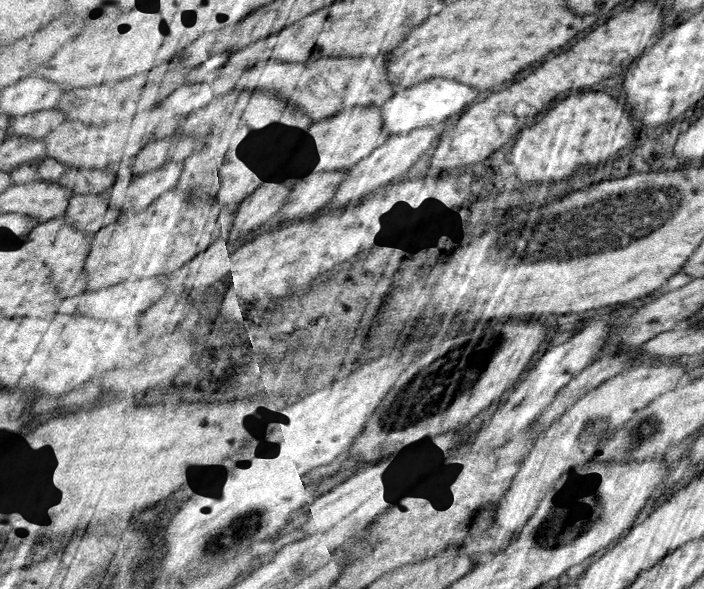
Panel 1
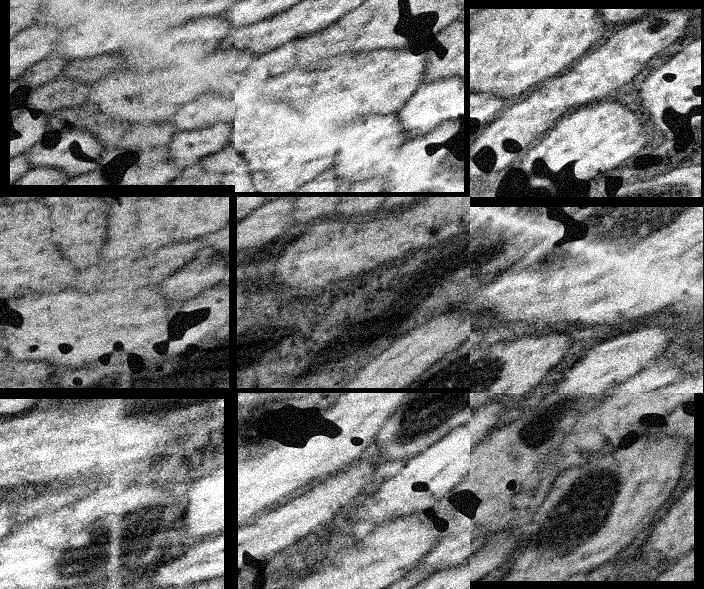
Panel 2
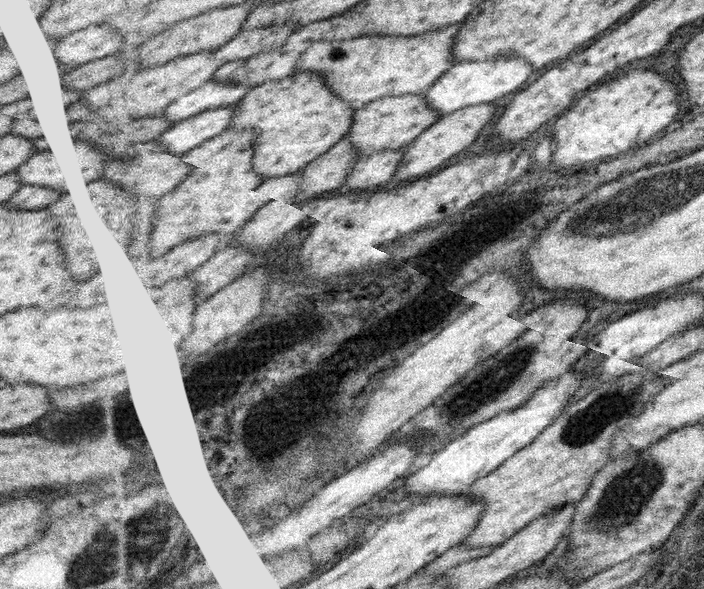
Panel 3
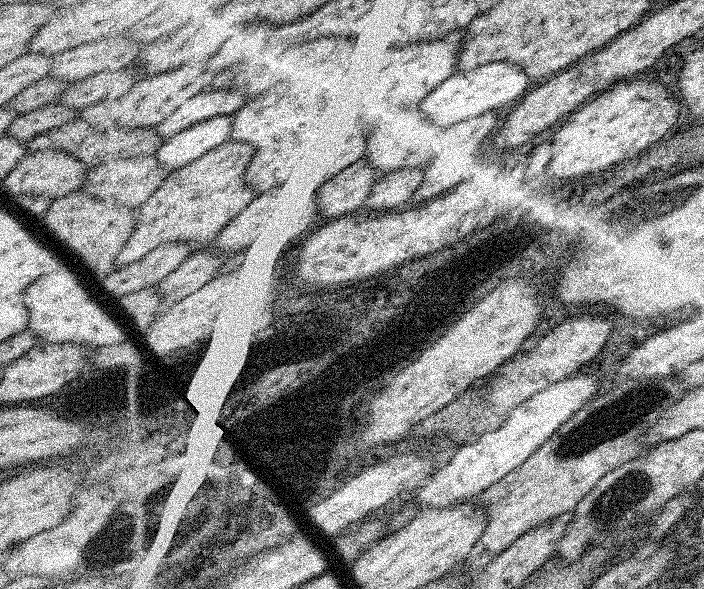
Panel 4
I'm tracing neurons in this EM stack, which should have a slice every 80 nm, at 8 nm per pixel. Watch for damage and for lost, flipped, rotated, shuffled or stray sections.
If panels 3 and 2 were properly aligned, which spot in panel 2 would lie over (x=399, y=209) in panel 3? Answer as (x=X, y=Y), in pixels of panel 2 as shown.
(x=396, y=230)

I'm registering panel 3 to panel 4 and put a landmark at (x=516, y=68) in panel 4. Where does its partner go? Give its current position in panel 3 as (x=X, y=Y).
(x=525, y=51)

